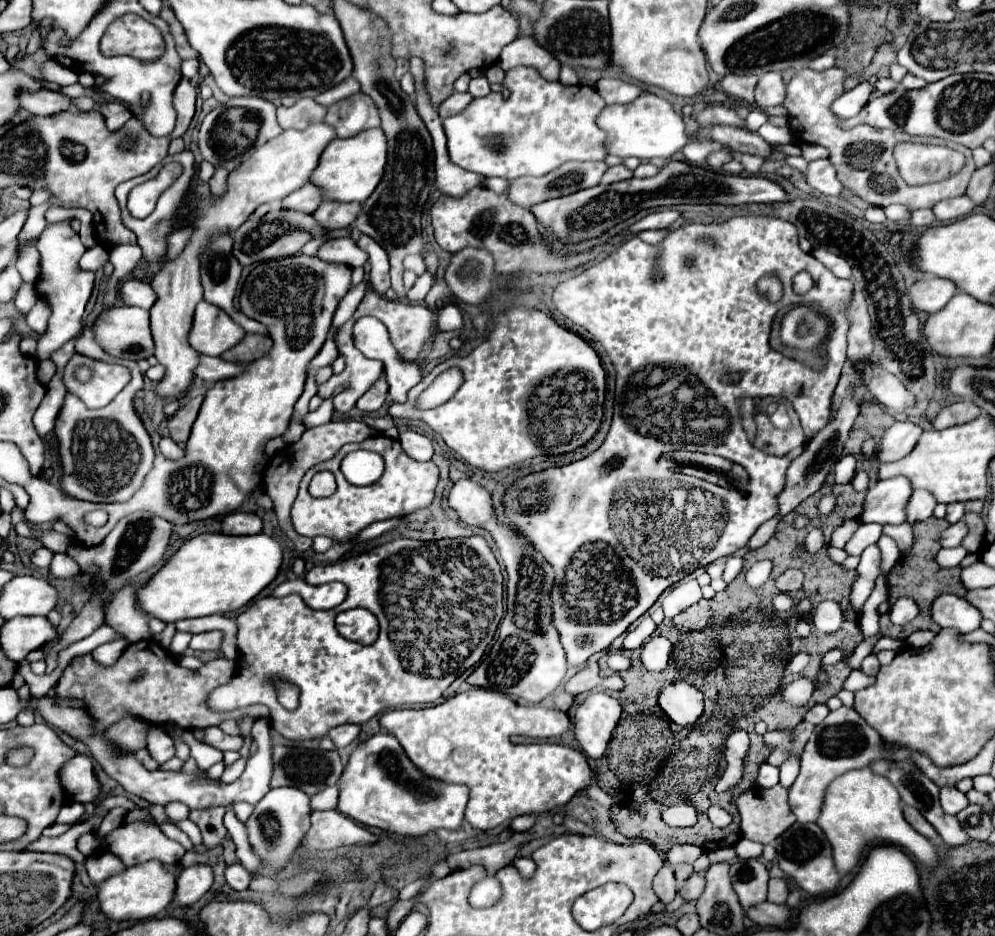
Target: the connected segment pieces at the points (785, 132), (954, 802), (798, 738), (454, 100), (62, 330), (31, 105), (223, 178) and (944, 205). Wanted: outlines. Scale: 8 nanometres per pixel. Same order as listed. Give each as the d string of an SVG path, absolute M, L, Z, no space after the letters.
M769 122L763 124L757 132L759 132L769 144L789 144L789 142L793 142L793 136L791 136L791 130L789 130L789 128L777 128L777 126L771 126Z
M941 788L941 806L947 814L955 816L959 814L963 808L969 806L969 800L963 792L959 792L957 788Z
M801 722L793 734L781 734L781 732L767 732L763 738L767 744L773 746L773 752L769 754L767 762L773 766L781 766L785 760L789 760L791 756L801 756L805 742L809 740L811 732L813 732L813 724L809 722Z
M453 92L441 106L439 106L439 114L441 118L447 118L447 116L455 116L459 112L463 112L463 108L467 108L471 104L473 96L469 92L461 94L461 92Z
M69 220L49 224L37 242L37 250L41 254L41 274L39 274L39 280L35 282L35 290L37 290L39 298L49 304L51 316L49 316L47 334L43 334L43 338L39 338L35 356L37 356L37 360L47 360L51 356L51 352L55 352L65 342L77 338L83 332L81 318L83 318L85 306L93 292L95 272L79 268L79 260L87 248L81 244L79 234L69 226Z
M39 90L35 94L23 94L21 106L35 116L53 116L65 110L73 110L73 100L53 90Z
M217 168L215 170L215 176L209 180L209 186L211 186L211 196L213 198L221 198L227 190L227 170L225 168Z
M959 196L959 198L949 198L949 200L935 204L933 212L939 222L951 222L951 220L971 214L973 208L975 208L975 204L967 196Z

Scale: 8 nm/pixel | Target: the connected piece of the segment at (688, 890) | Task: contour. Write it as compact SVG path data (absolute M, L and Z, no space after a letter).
M693 874L679 890L679 894L685 898L685 900L697 900L701 894L703 894L703 888L705 888L705 878L701 874Z

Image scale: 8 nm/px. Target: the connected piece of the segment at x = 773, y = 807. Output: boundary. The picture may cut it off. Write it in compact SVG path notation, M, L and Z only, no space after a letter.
M781 784L773 788L753 786L735 804L741 814L743 836L761 844L775 842L795 822L787 804L787 788Z

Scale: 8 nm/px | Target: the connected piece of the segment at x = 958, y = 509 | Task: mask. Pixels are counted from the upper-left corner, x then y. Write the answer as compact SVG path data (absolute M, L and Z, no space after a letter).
M953 502L953 504L947 504L947 516L945 516L945 520L949 524L955 524L955 522L959 522L963 518L963 514L965 514L963 504L961 502Z

